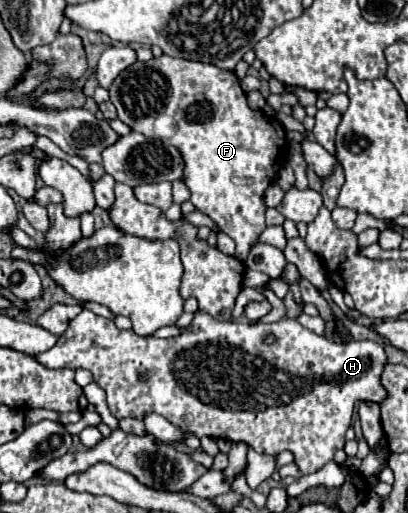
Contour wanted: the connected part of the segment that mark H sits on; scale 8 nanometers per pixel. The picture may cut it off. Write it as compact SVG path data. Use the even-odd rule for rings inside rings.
M82 309L82 313L70 321L68 329L64 331L64 335L58 337L58 343L46 351L46 353L40 353L40 355L34 355L34 359L48 367L48 369L62 369L62 367L68 367L68 369L74 369L74 367L84 367L88 369L92 375L94 375L94 381L106 391L106 401L108 401L108 407L110 407L110 413L116 417L116 419L126 419L126 417L136 417L136 419L144 419L146 413L160 413L162 417L166 417L172 425L176 425L178 429L186 431L186 433L192 433L196 435L198 439L202 437L212 437L212 439L228 439L228 441L244 441L248 443L254 451L258 453L268 453L268 455L278 455L280 451L284 449L290 449L294 453L294 461L296 465L300 467L302 473L314 473L318 469L322 469L328 461L334 459L334 453L338 449L344 447L344 435L350 427L350 421L352 421L352 409L354 409L354 403L358 399L362 401L376 401L380 403L382 399L386 399L386 389L382 387L380 383L380 377L382 377L382 371L388 363L388 357L386 357L386 351L380 343L374 343L374 341L350 341L350 343L334 343L334 339L326 339L322 335L316 335L312 333L310 329L302 327L298 321L292 321L292 319L282 319L278 323L270 323L270 325L264 325L264 323L232 323L232 321L216 321L212 319L210 315L202 313L202 311L196 311L196 317L192 321L192 325L178 337L172 337L172 339L156 339L156 337L140 337L136 335L134 331L122 331L114 325L112 319L104 319L104 317L98 317L94 315L92 311L88 309ZM266 335L274 335L276 341L274 343L264 343L264 337Z

